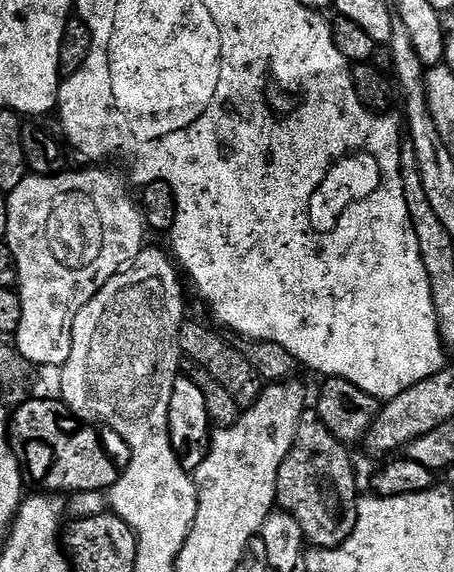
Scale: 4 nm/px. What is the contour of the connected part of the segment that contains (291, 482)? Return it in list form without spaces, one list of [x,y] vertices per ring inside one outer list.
[[[308,410],[302,416],[292,451],[284,458],[278,471],[276,482],[276,504],[283,512],[288,512],[300,522],[302,539],[307,545],[316,548],[339,548],[354,533],[360,511],[358,500],[358,480],[354,477],[354,464],[350,461],[347,445],[341,444],[320,422],[317,411]]]

